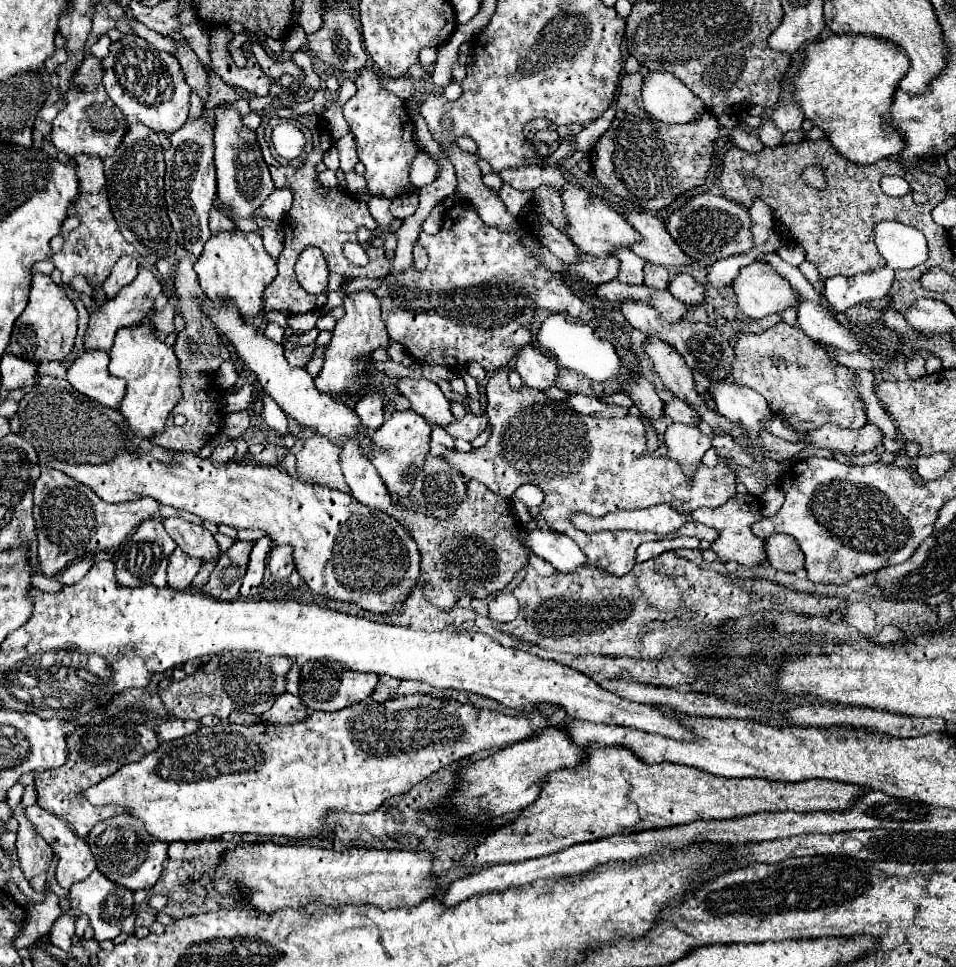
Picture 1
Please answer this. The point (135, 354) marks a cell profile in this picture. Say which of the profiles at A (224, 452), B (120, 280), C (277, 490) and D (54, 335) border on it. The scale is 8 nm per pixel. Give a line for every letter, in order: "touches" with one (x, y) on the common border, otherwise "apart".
A: apart
B: apart
C: touches (131, 431)
D: apart

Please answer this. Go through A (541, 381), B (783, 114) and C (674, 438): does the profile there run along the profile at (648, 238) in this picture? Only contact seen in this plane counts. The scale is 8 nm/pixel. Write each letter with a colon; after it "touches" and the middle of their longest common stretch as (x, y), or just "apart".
A: apart
B: apart
C: apart

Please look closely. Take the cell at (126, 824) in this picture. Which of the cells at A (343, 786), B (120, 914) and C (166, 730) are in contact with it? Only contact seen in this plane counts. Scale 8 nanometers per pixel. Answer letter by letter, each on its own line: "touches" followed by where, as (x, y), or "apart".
A: touches (146, 829)
B: touches (113, 881)
C: apart

